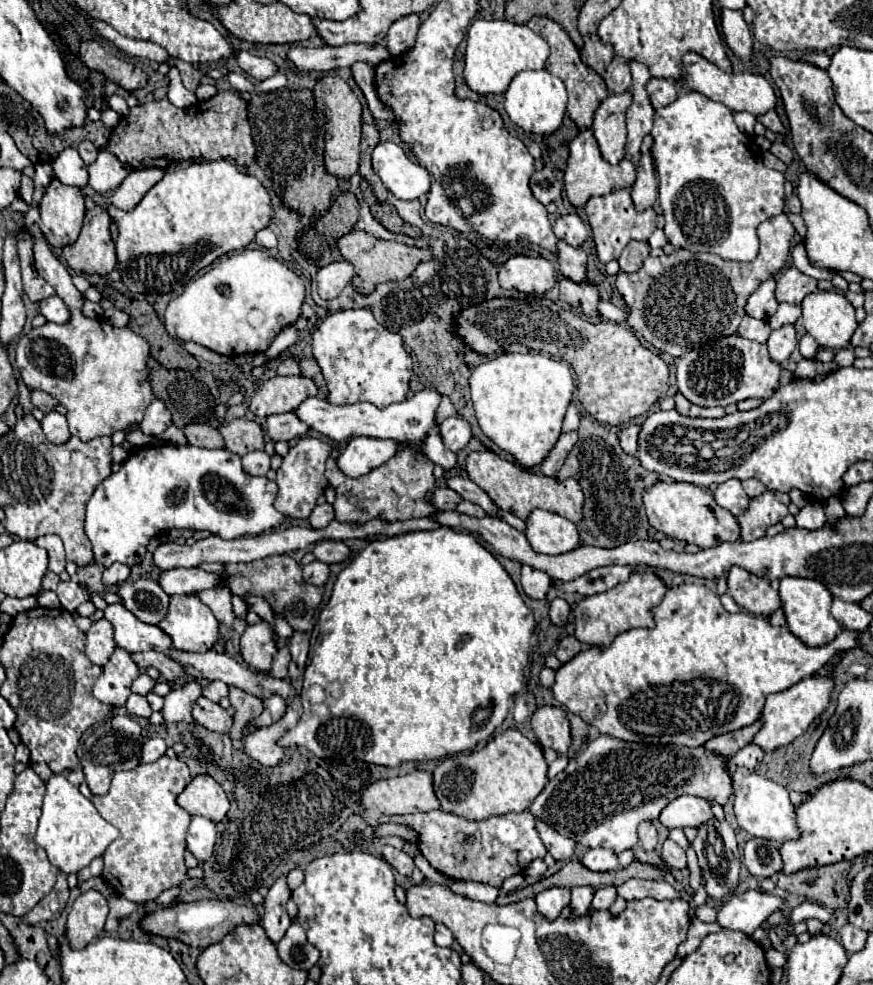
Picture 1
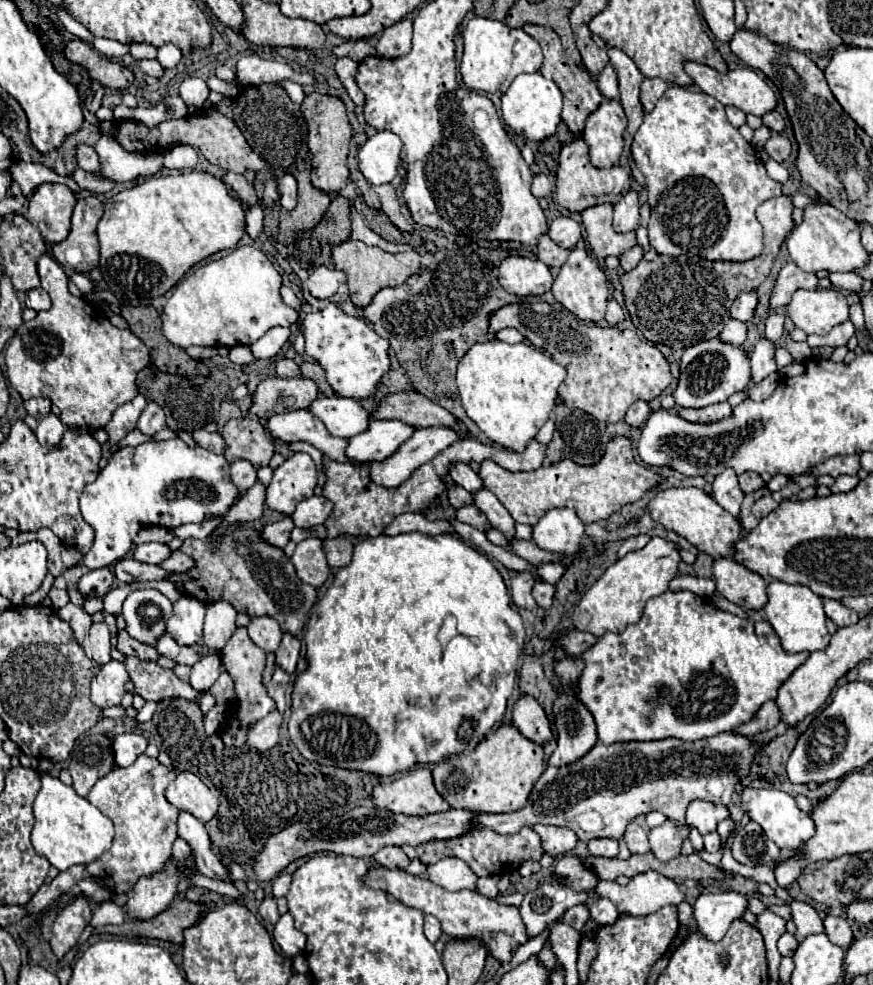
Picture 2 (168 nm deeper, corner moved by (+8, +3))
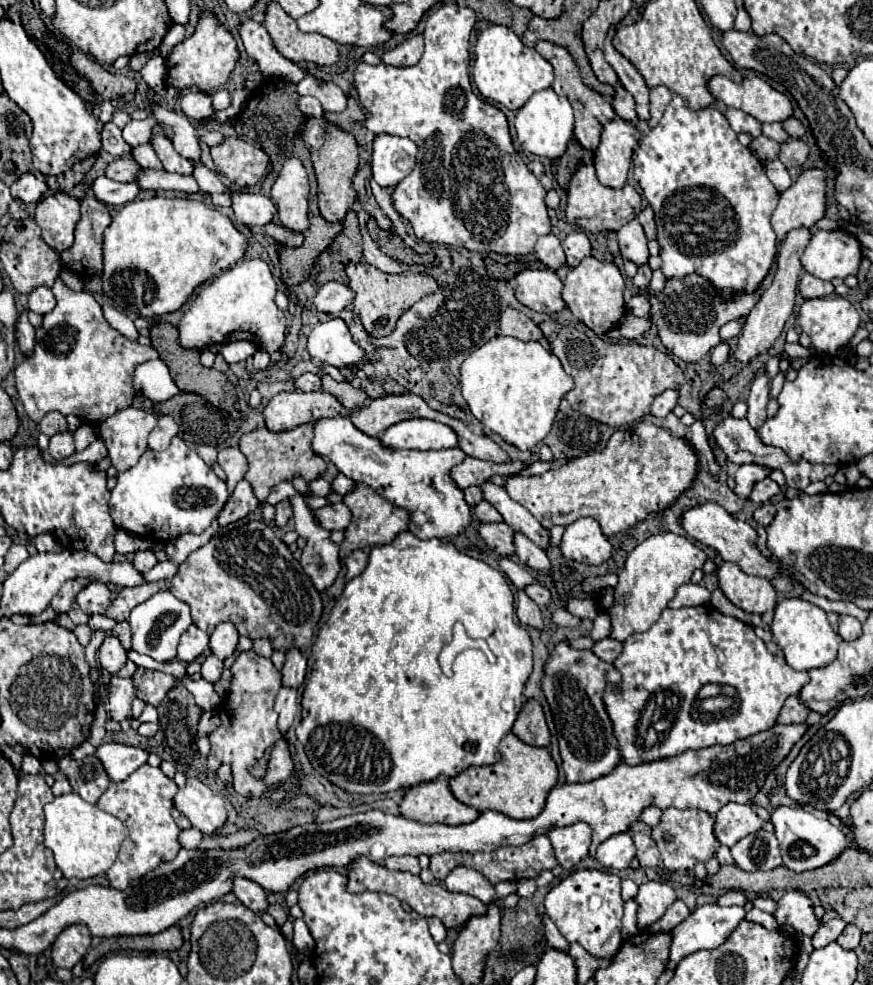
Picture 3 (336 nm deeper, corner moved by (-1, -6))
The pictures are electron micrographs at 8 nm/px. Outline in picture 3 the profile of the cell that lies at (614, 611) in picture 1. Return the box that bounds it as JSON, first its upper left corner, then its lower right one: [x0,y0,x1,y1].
[607,533,705,643]

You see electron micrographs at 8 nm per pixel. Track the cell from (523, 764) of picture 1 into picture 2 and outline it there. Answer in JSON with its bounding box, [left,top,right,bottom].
[432,724,542,814]

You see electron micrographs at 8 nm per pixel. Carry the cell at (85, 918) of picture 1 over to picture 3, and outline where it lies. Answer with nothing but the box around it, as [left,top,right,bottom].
[51,923,91,969]

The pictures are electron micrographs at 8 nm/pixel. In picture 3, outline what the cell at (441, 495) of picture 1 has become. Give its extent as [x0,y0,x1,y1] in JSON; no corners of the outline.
[471,501,503,523]

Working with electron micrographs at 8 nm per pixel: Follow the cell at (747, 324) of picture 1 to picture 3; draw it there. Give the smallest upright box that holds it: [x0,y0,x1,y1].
[711,341,731,367]

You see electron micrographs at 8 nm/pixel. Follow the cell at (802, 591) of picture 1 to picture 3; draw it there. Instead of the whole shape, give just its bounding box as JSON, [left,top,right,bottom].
[771,597,839,671]

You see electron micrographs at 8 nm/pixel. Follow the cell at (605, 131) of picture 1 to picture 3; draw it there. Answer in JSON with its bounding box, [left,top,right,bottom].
[595,117,639,187]

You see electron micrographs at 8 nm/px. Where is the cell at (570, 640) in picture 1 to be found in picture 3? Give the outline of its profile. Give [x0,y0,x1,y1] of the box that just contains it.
[591,639,623,663]

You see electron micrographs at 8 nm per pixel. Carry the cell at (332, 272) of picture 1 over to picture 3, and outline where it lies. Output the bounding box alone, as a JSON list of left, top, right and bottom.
[313,281,355,315]

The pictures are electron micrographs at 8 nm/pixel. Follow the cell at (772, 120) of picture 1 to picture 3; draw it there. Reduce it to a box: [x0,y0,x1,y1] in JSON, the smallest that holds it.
[783,117,805,137]

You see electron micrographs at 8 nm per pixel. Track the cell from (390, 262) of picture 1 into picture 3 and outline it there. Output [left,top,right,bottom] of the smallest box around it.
[345,261,437,337]

